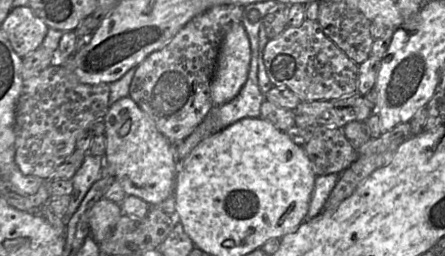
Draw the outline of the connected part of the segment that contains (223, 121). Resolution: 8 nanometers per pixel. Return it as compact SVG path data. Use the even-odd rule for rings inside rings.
M251 56L248 78L237 96L225 104L212 106L195 129L206 129L214 134L243 118L258 118L260 117L261 104L265 99L258 84L258 58Z

